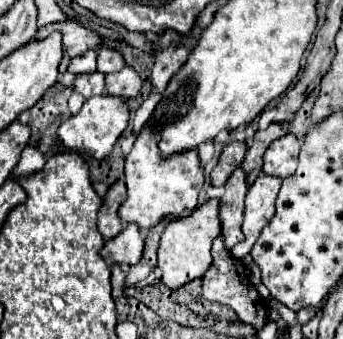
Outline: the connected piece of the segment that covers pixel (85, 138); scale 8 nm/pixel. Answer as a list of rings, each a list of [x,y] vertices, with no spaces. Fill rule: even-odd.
[[[101,94],[101,96],[89,98],[83,104],[83,108],[79,110],[79,114],[69,116],[59,126],[59,138],[61,138],[65,148],[75,150],[75,152],[85,154],[85,156],[93,156],[97,160],[103,160],[113,150],[113,146],[115,146],[117,138],[121,136],[121,132],[127,128],[127,120],[129,120],[127,102],[121,100],[119,96]]]

